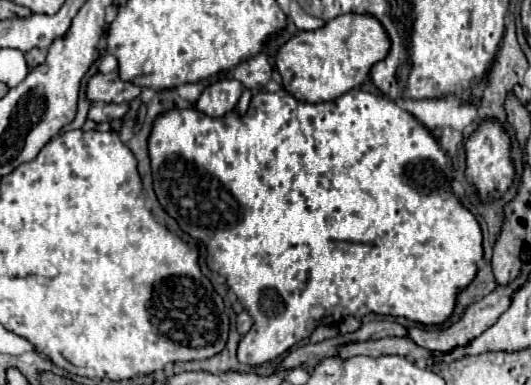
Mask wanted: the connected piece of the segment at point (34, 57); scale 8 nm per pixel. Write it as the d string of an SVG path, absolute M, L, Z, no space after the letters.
M31 49L29 53L25 53L25 59L27 59L29 69L41 65L45 61L45 57L47 57L47 51L41 51L41 49Z

